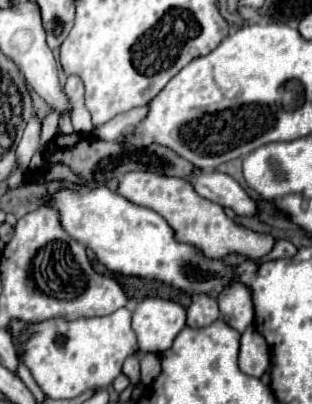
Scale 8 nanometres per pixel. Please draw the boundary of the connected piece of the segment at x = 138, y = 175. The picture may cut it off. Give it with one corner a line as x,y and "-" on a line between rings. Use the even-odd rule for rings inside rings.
132,170
120,178
118,194
138,206
146,206
158,212
172,226
174,238
178,238
178,242
198,248
202,254
206,254
206,258
222,260
230,254
238,254
238,256
248,256
252,260
258,260
270,254
270,250
276,244
276,240
270,234
258,234
236,224
232,218
224,214
222,206
198,196
184,178
174,178
174,176
164,176
164,174
144,172
144,170

